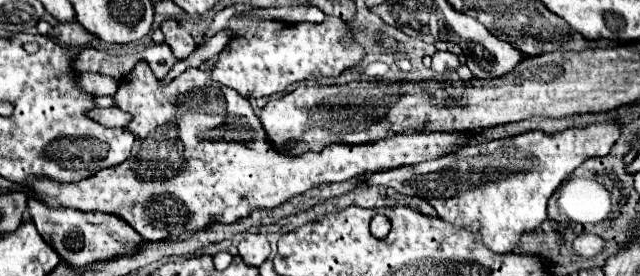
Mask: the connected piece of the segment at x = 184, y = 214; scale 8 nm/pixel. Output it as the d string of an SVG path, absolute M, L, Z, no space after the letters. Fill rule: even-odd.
M137 63L133 67L133 71L119 83L119 89L117 93L113 95L113 101L115 101L115 107L119 107L121 111L127 111L131 113L131 121L127 123L127 127L137 139L135 139L135 145L133 145L133 153L129 157L129 161L117 165L117 169L103 169L101 173L95 173L93 177L89 177L89 181L79 181L79 183L73 183L73 185L57 185L55 181L25 181L23 185L31 187L37 197L49 205L65 205L65 207L75 207L75 209L81 209L81 211L105 211L105 213L117 213L119 217L125 217L125 221L129 221L129 225L133 225L133 229L137 229L137 233L141 233L141 237L145 237L147 241L165 241L169 237L177 237L181 233L199 233L199 231L205 231L215 223L235 223L243 217L249 217L255 209L275 209L279 205L283 205L285 201L289 201L291 197L295 195L301 195L313 187L319 187L319 185L329 185L329 183L341 183L341 181L347 181L351 177L363 177L367 173L377 173L377 171L385 171L385 169L393 169L393 167L401 167L401 165L415 165L419 161L429 161L429 159L437 159L437 157L445 157L449 155L455 147L463 147L463 145L469 145L473 141L473 133L413 133L413 135L391 135L391 137L385 137L381 141L375 141L375 143L363 143L363 145L341 145L341 143L333 143L333 145L327 145L325 149L321 151L307 151L303 155L283 155L279 153L273 143L267 139L267 133L259 121L259 117L255 115L251 103L243 97L239 97L237 91L229 89L229 87L223 87L219 85L217 81L211 79L209 73L205 73L203 69L187 69L185 73L181 73L179 77L175 77L169 85L159 85L155 75L151 73L149 65L145 63ZM169 123L175 123L177 125L177 133L175 135L161 135L159 129L169 125Z

